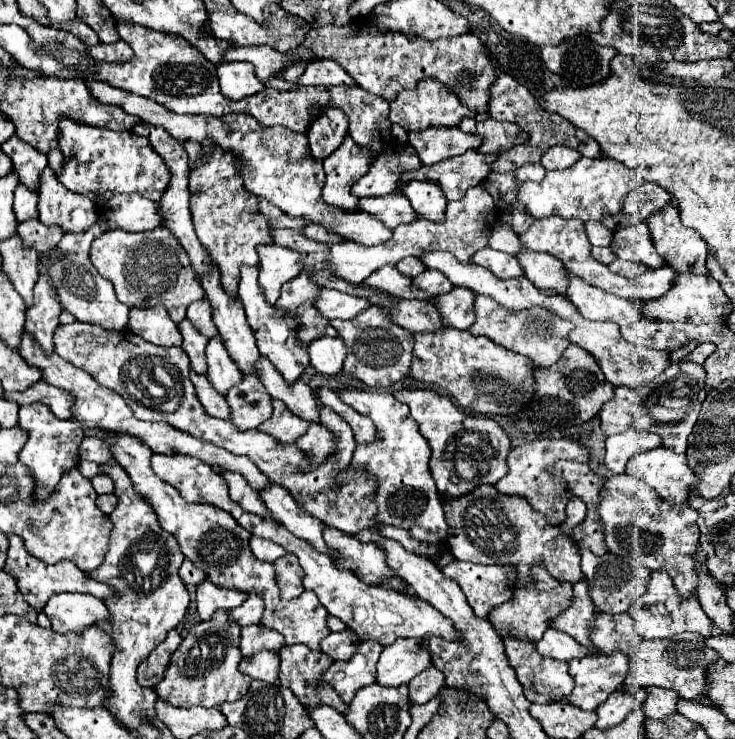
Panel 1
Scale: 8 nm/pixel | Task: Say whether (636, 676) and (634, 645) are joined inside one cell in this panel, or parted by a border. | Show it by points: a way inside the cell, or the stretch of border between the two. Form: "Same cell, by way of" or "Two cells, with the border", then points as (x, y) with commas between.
Same cell, by way of (638, 661)

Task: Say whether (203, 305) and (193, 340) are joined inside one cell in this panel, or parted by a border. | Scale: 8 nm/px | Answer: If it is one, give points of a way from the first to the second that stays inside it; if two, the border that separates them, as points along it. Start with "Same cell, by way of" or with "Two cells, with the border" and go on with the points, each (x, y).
Two cells, with the border (186, 318), (190, 320), (194, 328), (202, 336), (209, 339)

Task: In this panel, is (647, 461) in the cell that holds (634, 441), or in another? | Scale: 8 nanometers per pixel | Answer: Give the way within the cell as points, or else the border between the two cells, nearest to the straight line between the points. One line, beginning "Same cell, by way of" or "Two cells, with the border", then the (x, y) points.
Two cells, with the border (626, 473), (628, 462), (636, 454), (641, 454), (642, 452), (649, 452), (650, 450), (654, 450), (654, 448), (659, 448), (661, 445)

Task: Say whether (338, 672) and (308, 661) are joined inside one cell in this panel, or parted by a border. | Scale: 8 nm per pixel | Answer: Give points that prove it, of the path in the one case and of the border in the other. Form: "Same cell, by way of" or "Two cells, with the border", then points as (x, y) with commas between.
Two cells, with the border (335, 661), (331, 663), (331, 666), (326, 671), (323, 671), (321, 683), (330, 685), (338, 693), (342, 702), (348, 705)

